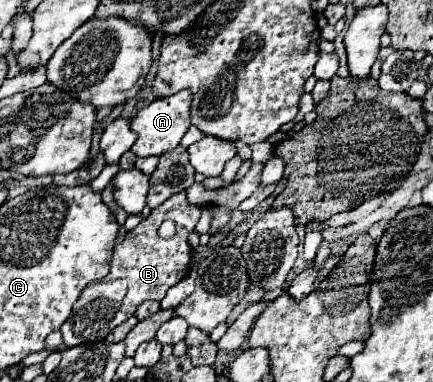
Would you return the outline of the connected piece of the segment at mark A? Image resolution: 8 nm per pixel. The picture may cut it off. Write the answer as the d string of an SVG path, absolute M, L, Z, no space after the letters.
M181 90L175 96L157 98L149 106L141 108L131 122L133 132L139 136L137 142L131 146L131 152L139 154L139 156L161 156L161 154L173 150L181 142L187 128L191 126L191 110L189 110L191 98L193 98L191 90Z

